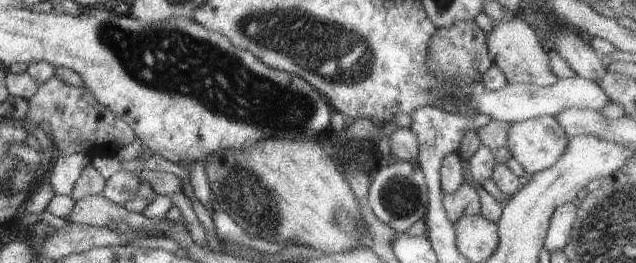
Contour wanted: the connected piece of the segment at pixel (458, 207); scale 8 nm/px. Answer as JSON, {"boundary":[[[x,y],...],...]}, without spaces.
{"boundary":[[[464,180],[454,192],[444,195],[442,205],[448,219],[454,224],[464,215],[480,214],[481,199],[470,181]]]}

